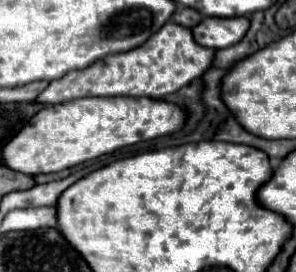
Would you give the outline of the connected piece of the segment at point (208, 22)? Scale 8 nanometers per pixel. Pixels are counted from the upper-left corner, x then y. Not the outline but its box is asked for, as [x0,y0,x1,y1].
[191,17,249,49]

